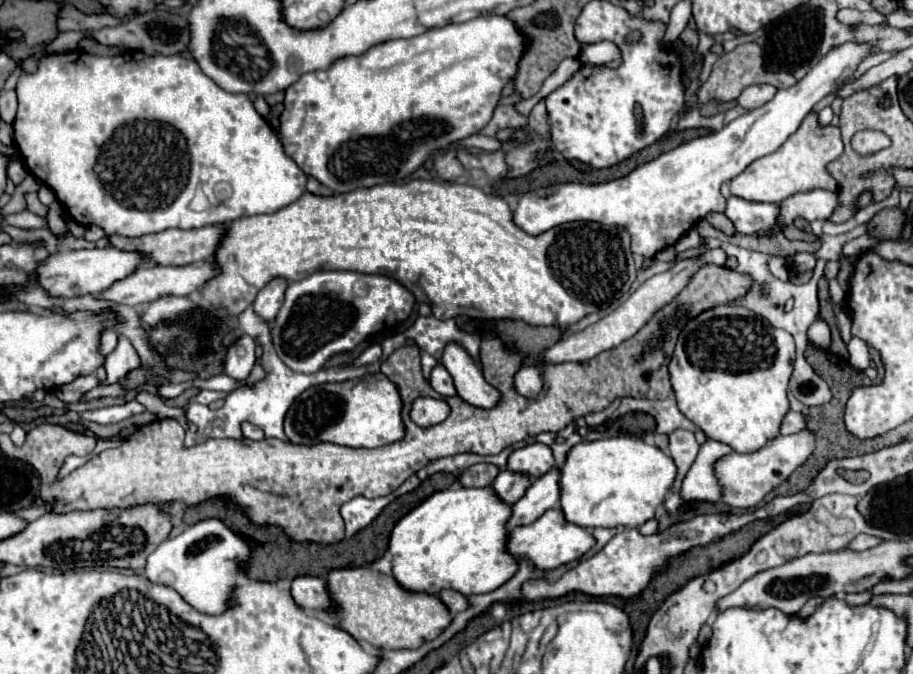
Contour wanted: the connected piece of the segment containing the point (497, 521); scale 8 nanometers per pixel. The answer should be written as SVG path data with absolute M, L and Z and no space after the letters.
M455 484L451 488L435 492L415 510L411 510L405 518L401 518L391 532L389 552L393 554L391 566L393 566L395 580L403 584L403 588L407 590L427 592L427 594L439 592L443 588L457 590L463 596L497 590L519 568L517 558L507 552L507 540L509 540L507 522L511 518L511 512L513 512L511 506L501 502L501 498L495 494L491 486L463 488Z

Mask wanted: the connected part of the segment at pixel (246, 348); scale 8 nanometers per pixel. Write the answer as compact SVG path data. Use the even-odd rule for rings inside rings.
M241 336L239 346L243 348L243 354L239 356L235 346L229 348L227 360L225 360L225 374L237 380L245 380L255 366L255 342L251 336Z

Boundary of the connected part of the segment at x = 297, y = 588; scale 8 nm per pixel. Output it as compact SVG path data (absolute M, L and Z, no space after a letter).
M299 576L291 582L291 596L299 608L305 612L327 612L331 608L331 600L327 596L327 586L323 578L315 576Z

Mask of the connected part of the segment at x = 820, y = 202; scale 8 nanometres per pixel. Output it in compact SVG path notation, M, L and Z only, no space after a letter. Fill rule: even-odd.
M815 190L815 192L801 192L795 196L789 196L781 204L783 204L783 226L787 226L797 216L805 218L807 222L825 220L831 216L831 212L839 202L837 202L837 192Z

